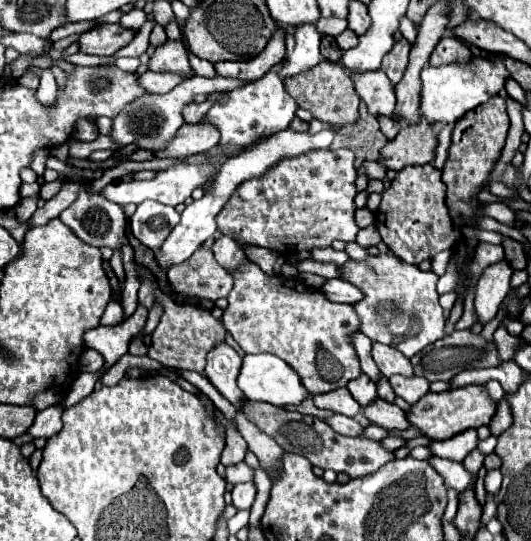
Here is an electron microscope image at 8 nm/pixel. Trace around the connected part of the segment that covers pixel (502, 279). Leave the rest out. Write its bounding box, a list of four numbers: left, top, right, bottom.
[473,260,513,324]

